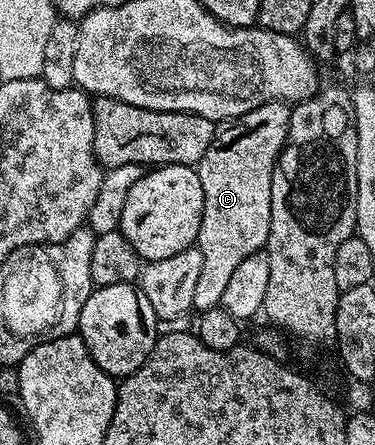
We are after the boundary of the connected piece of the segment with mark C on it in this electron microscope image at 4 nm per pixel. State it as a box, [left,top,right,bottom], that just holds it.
[193,100,289,313]

